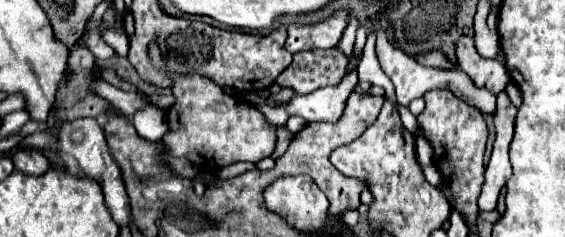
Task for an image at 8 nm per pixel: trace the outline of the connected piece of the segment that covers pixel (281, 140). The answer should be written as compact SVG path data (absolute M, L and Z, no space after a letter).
M280 127L280 131L278 131L278 135L276 135L276 149L272 151L272 159L278 159L286 149L288 149L288 143L290 143L290 139L292 139L292 133L286 129L286 127Z

